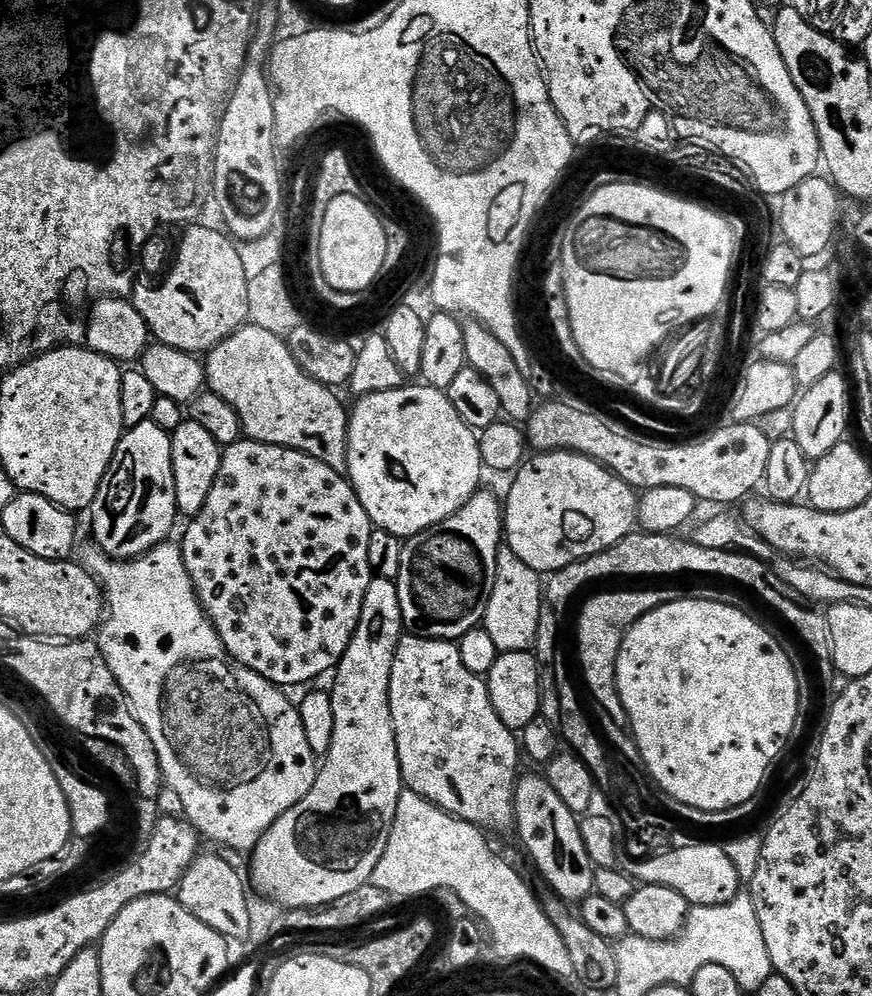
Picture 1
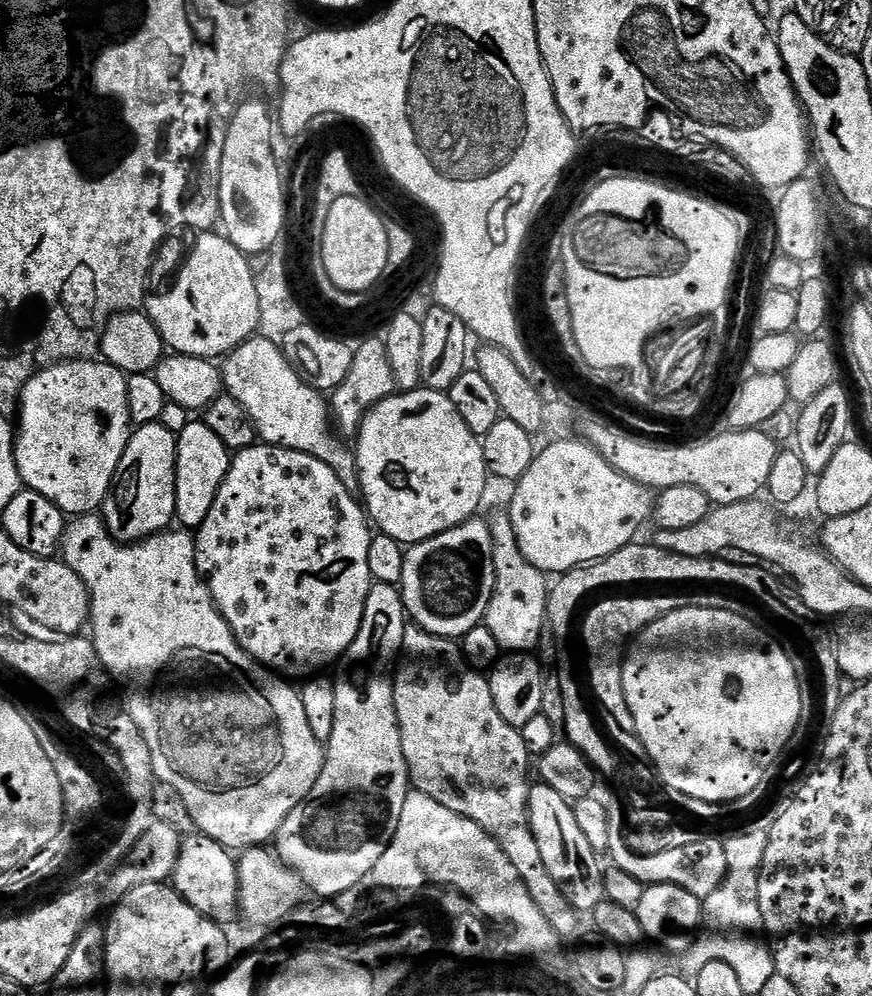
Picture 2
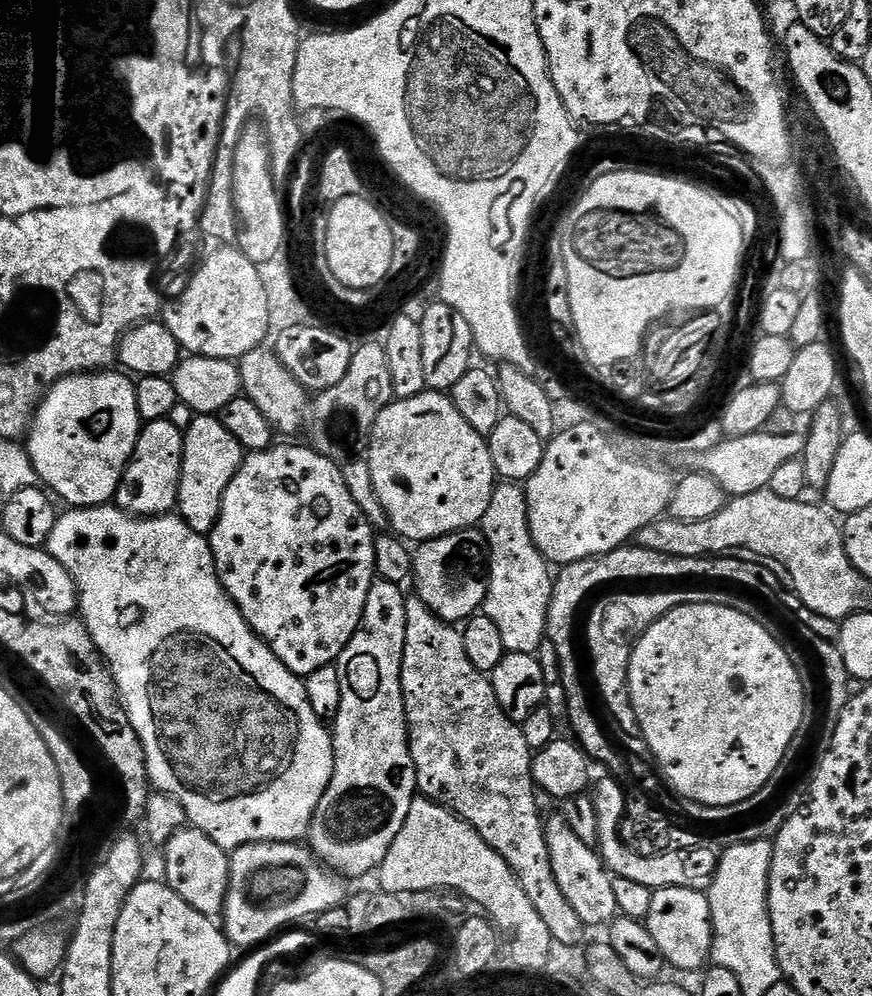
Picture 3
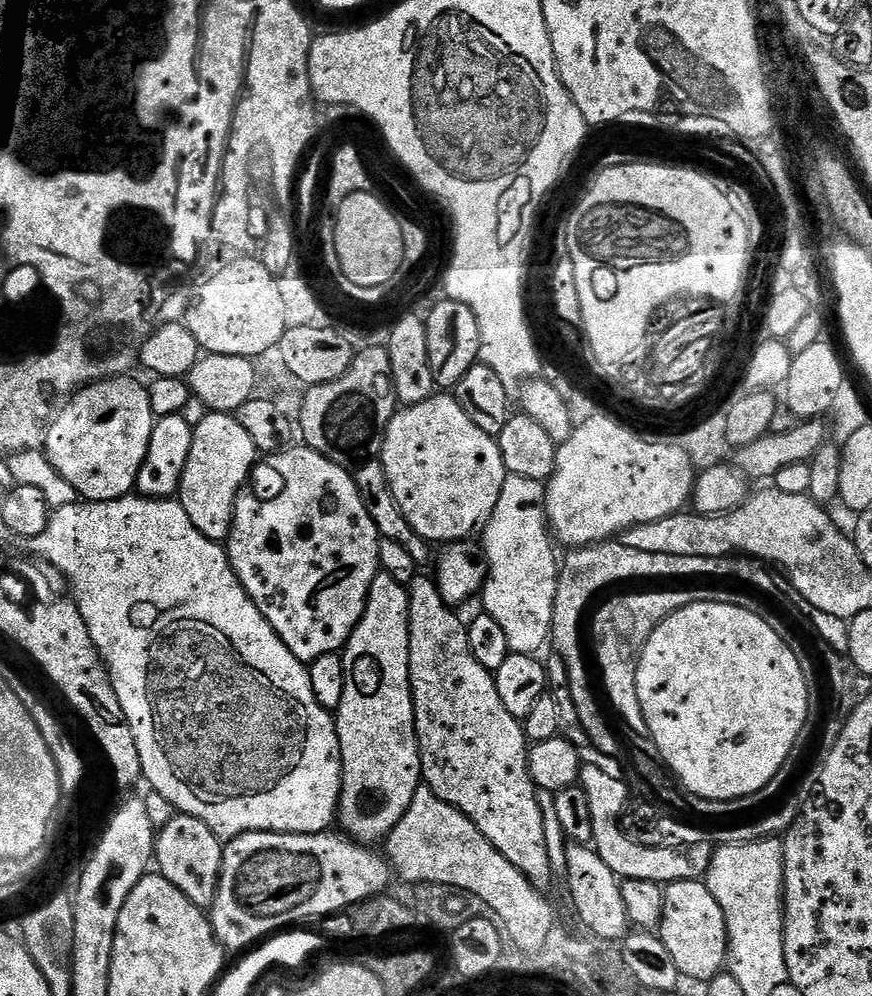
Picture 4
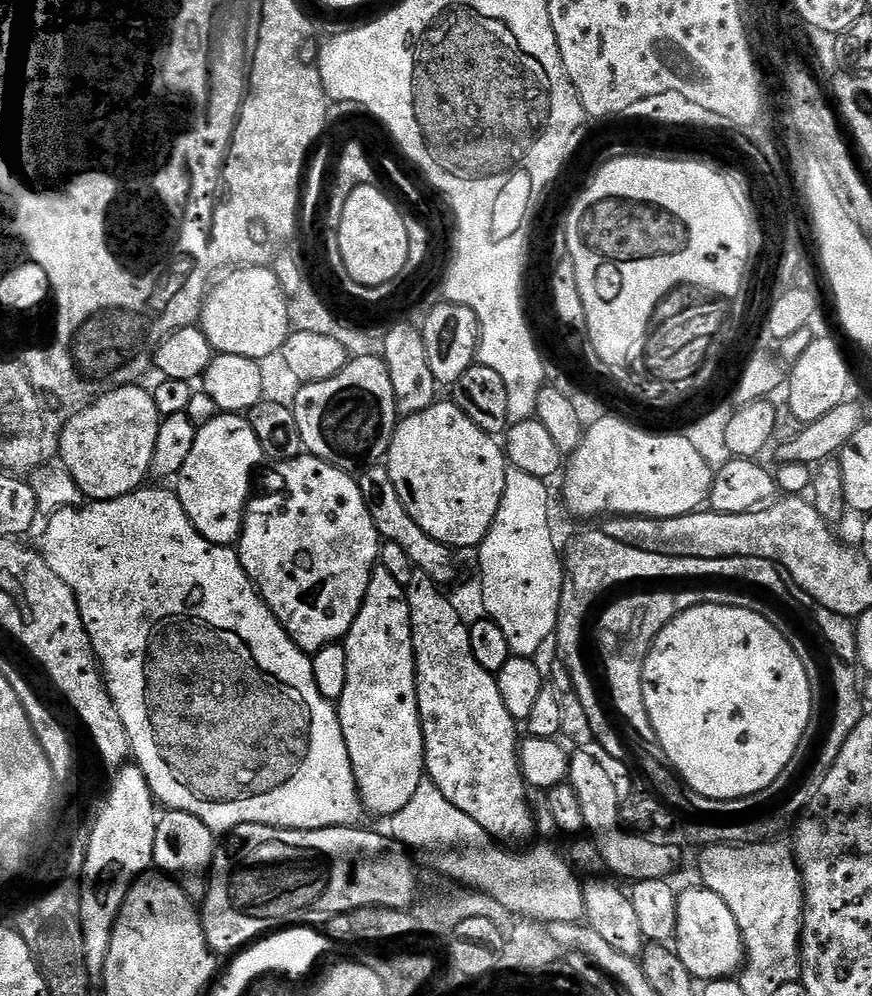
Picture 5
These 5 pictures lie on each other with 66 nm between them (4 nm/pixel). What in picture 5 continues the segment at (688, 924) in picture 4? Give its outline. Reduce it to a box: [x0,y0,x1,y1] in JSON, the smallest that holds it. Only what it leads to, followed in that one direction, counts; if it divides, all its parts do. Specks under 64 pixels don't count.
[674,886,744,980]

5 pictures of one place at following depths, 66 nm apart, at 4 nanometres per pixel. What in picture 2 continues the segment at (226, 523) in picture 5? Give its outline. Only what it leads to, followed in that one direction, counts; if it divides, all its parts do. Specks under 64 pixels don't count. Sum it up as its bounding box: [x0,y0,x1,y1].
[175,418,233,530]

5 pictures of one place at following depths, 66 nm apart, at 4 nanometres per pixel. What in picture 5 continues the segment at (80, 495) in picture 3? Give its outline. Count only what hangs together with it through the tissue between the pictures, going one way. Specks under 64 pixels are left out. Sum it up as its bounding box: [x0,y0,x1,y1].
[59,384,162,501]

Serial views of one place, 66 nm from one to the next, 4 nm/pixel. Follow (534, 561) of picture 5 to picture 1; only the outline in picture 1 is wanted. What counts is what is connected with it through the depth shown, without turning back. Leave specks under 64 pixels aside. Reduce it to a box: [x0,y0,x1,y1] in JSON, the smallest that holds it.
[482,547,546,652]

